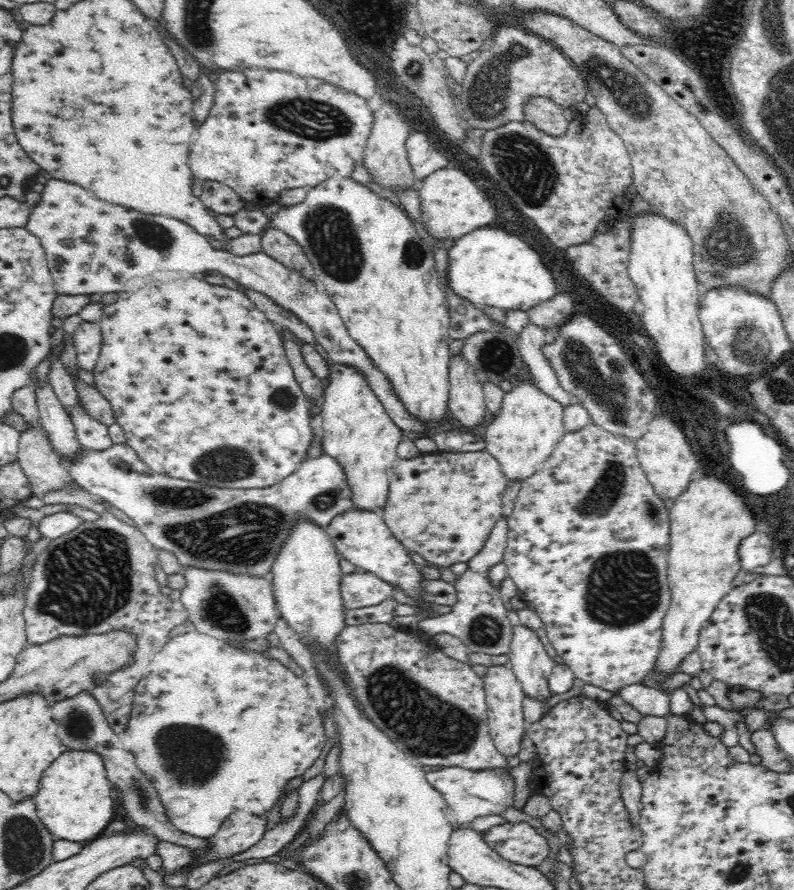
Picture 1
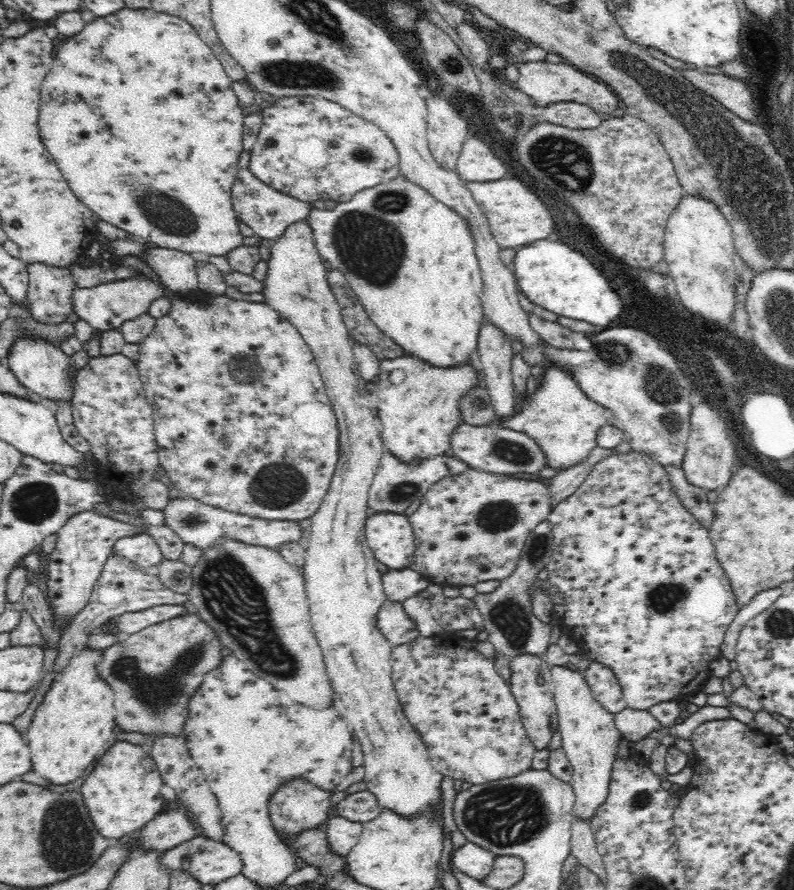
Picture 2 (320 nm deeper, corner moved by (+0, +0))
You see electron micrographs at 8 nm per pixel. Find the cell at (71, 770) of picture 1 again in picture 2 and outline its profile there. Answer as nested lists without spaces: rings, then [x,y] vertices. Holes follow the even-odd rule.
[[[118,741],[105,752],[104,758],[96,764],[94,772],[84,780],[80,792],[82,792],[84,804],[88,807],[98,832],[105,838],[115,841],[134,834],[144,825],[153,821],[156,816],[166,812],[166,799],[161,796],[161,789],[164,785],[166,783],[164,783],[164,779],[157,769],[157,764],[149,752],[144,751],[140,744]]]

